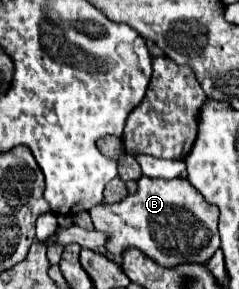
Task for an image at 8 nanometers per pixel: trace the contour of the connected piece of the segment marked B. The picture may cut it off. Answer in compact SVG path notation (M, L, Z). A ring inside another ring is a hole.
M142 176L138 180L138 190L134 194L128 194L122 202L116 204L100 204L90 210L94 228L98 230L82 230L80 226L70 228L58 228L44 244L72 244L78 242L80 246L86 246L90 250L98 250L104 246L108 236L108 250L110 254L124 254L130 248L136 248L144 252L148 258L158 262L164 268L174 268L178 264L204 264L218 248L220 248L220 236L218 236L218 208L208 204L200 192L186 180L186 178L148 178Z

